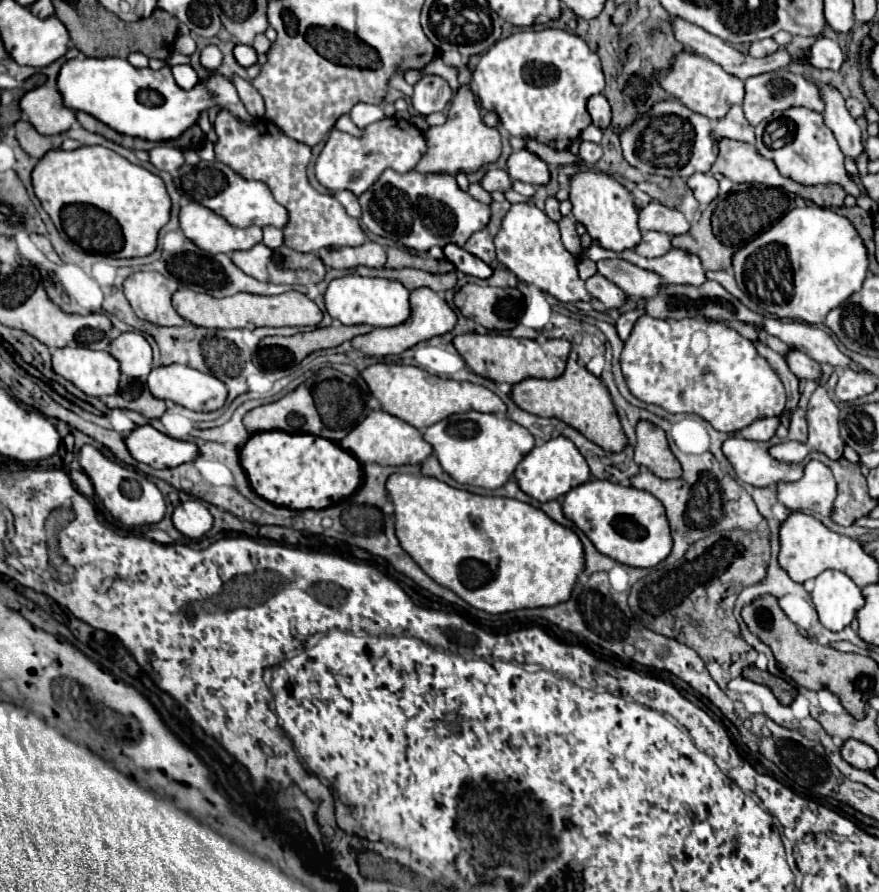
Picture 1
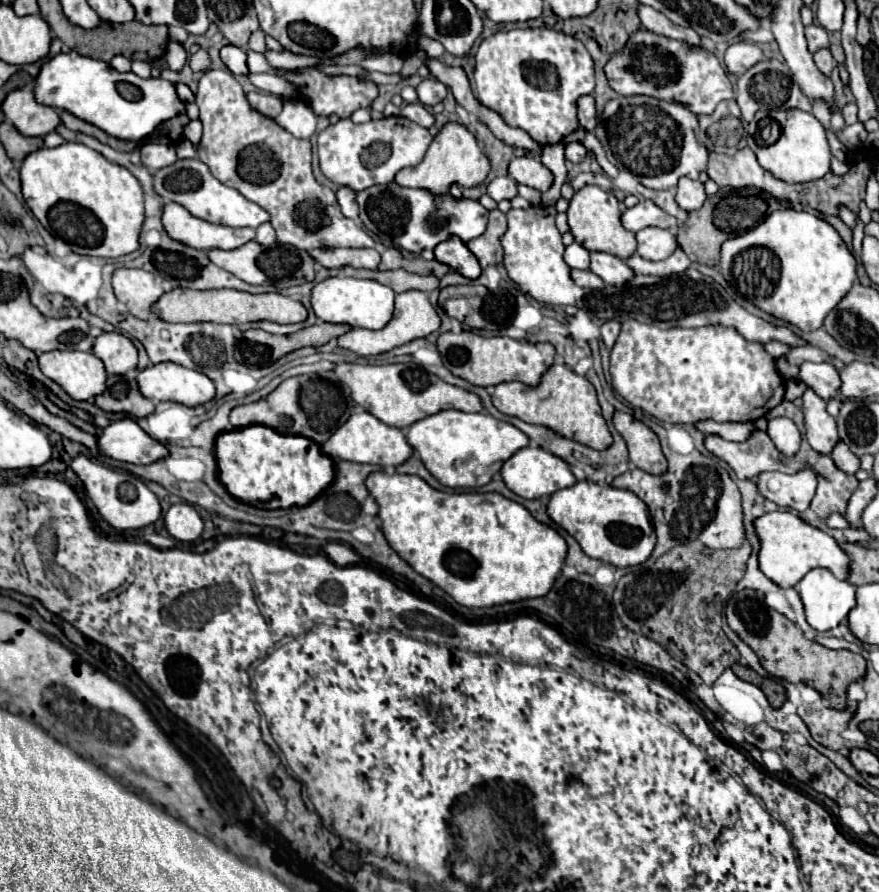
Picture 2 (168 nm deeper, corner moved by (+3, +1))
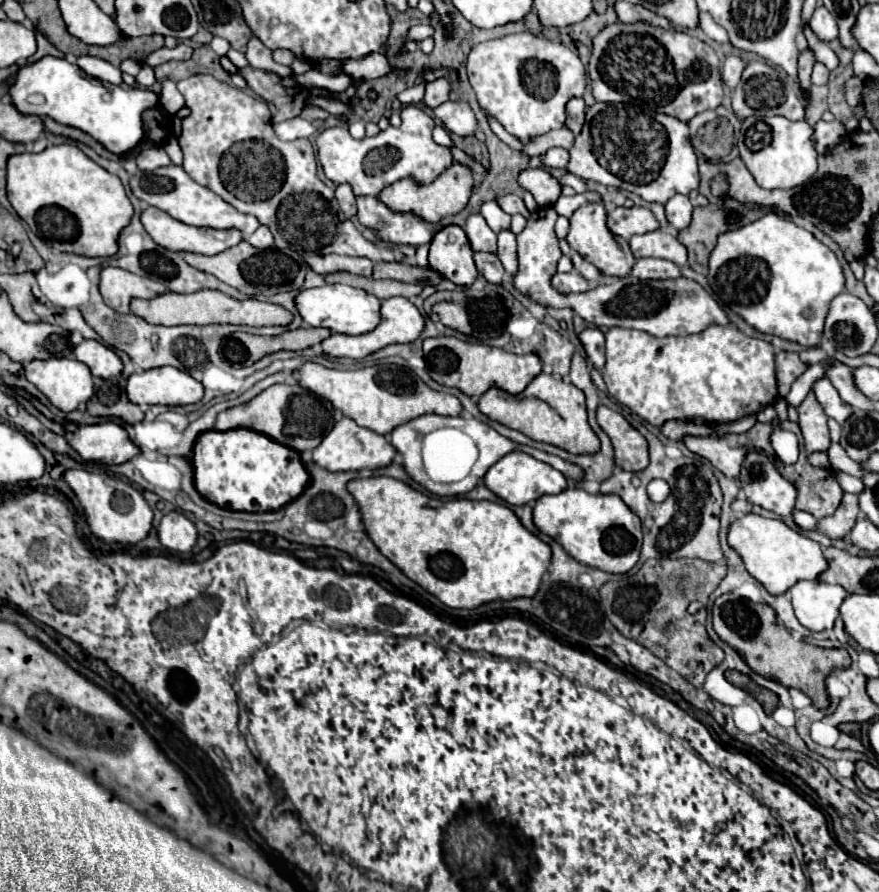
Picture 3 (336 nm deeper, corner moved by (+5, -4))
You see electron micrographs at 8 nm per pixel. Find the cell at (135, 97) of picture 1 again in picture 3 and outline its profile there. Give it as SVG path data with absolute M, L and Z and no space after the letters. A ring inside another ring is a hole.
M43 57L31 65L21 67L15 73L13 85L9 87L11 103L19 113L25 115L47 115L57 123L81 129L97 139L107 151L123 155L131 151L143 137L141 113L157 107L159 97L149 89L111 85L85 75L75 63L57 57Z

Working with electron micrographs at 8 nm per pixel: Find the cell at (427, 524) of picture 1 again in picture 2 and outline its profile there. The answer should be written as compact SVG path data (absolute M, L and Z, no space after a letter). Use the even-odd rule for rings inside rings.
M373 472L365 484L379 504L379 518L383 522L381 528L391 548L395 548L395 552L399 552L399 556L403 556L403 560L415 568L415 572L437 584L461 606L489 608L505 602L547 596L565 564L565 538L551 526L535 520L523 504L511 502L497 492L449 494L431 488L419 476L385 472Z

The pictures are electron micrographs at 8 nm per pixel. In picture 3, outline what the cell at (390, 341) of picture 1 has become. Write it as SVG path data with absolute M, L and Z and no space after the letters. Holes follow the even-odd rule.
M389 297L389 299L381 301L381 321L373 331L363 333L363 335L355 335L355 337L333 333L331 337L327 337L321 343L321 347L323 347L323 353L329 355L329 357L363 359L369 353L375 353L375 351L391 345L391 343L411 343L411 341L415 341L421 335L423 327L425 327L425 319L421 317L417 307L409 299L405 299L405 297Z

